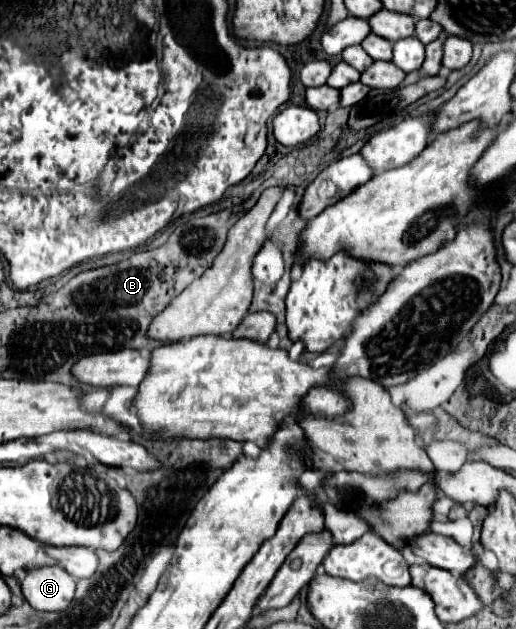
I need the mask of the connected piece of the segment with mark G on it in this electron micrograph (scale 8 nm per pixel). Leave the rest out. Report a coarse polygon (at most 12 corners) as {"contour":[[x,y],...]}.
{"contour":[[61,566],[27,570],[25,600],[65,610],[77,580]]}

